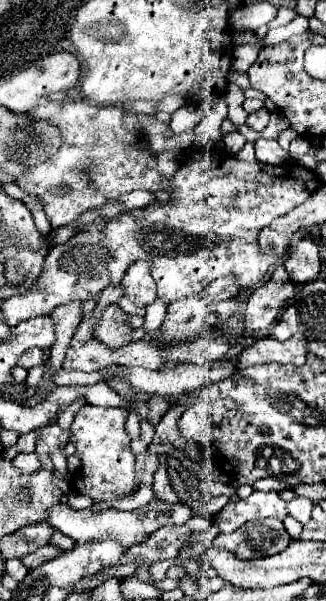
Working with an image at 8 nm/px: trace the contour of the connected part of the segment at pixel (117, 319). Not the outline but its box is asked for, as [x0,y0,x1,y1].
[95,304,131,350]

